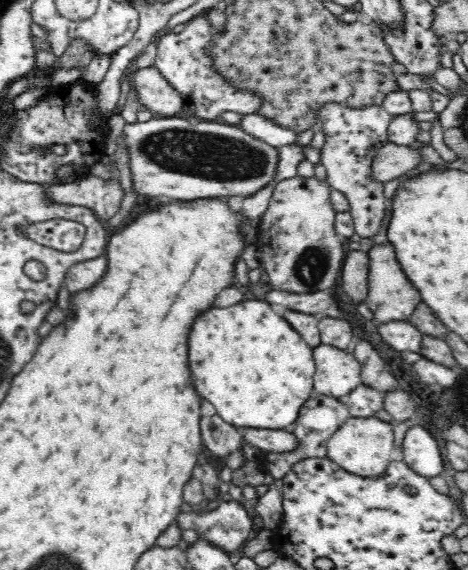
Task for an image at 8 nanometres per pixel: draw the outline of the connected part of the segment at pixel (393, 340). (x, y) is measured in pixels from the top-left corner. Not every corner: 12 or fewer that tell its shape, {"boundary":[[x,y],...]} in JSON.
{"boundary":[[410,322],[378,325],[399,352],[421,353],[424,334]]}

